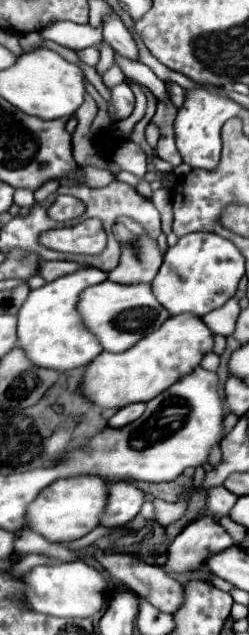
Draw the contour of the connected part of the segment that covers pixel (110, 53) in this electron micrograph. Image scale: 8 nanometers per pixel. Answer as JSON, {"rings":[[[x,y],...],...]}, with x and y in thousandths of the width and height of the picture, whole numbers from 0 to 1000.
{"rings":[[[410,66],[394,72],[394,79],[402,79],[410,88],[402,88],[402,101],[386,104],[386,113],[410,117],[410,113],[426,113],[450,104],[450,98],[458,98],[458,79],[434,72],[434,66]]]}

